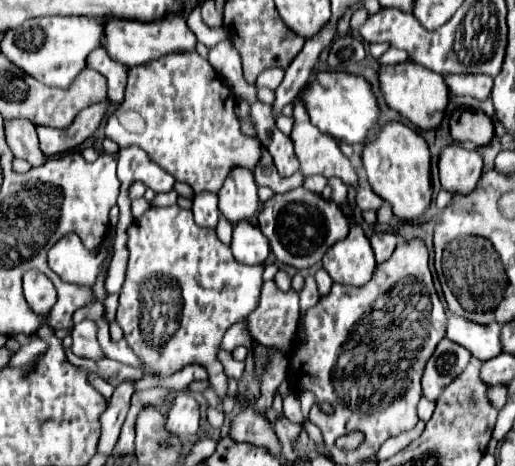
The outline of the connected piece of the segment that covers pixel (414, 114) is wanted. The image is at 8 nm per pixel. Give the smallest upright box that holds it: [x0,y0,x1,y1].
[379,62,451,130]

